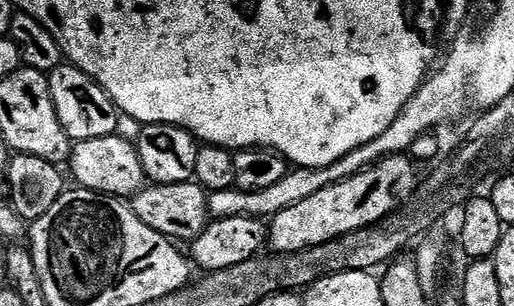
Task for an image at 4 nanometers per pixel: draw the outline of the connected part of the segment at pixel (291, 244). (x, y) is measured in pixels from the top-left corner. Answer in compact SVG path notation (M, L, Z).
M408 156L383 159L374 166L359 170L353 178L330 184L330 188L322 188L322 192L314 192L314 196L306 196L306 200L279 211L267 223L267 249L273 254L302 252L306 248L318 248L318 244L338 240L338 236L378 224L403 206L416 191L418 177L412 166L416 167Z

